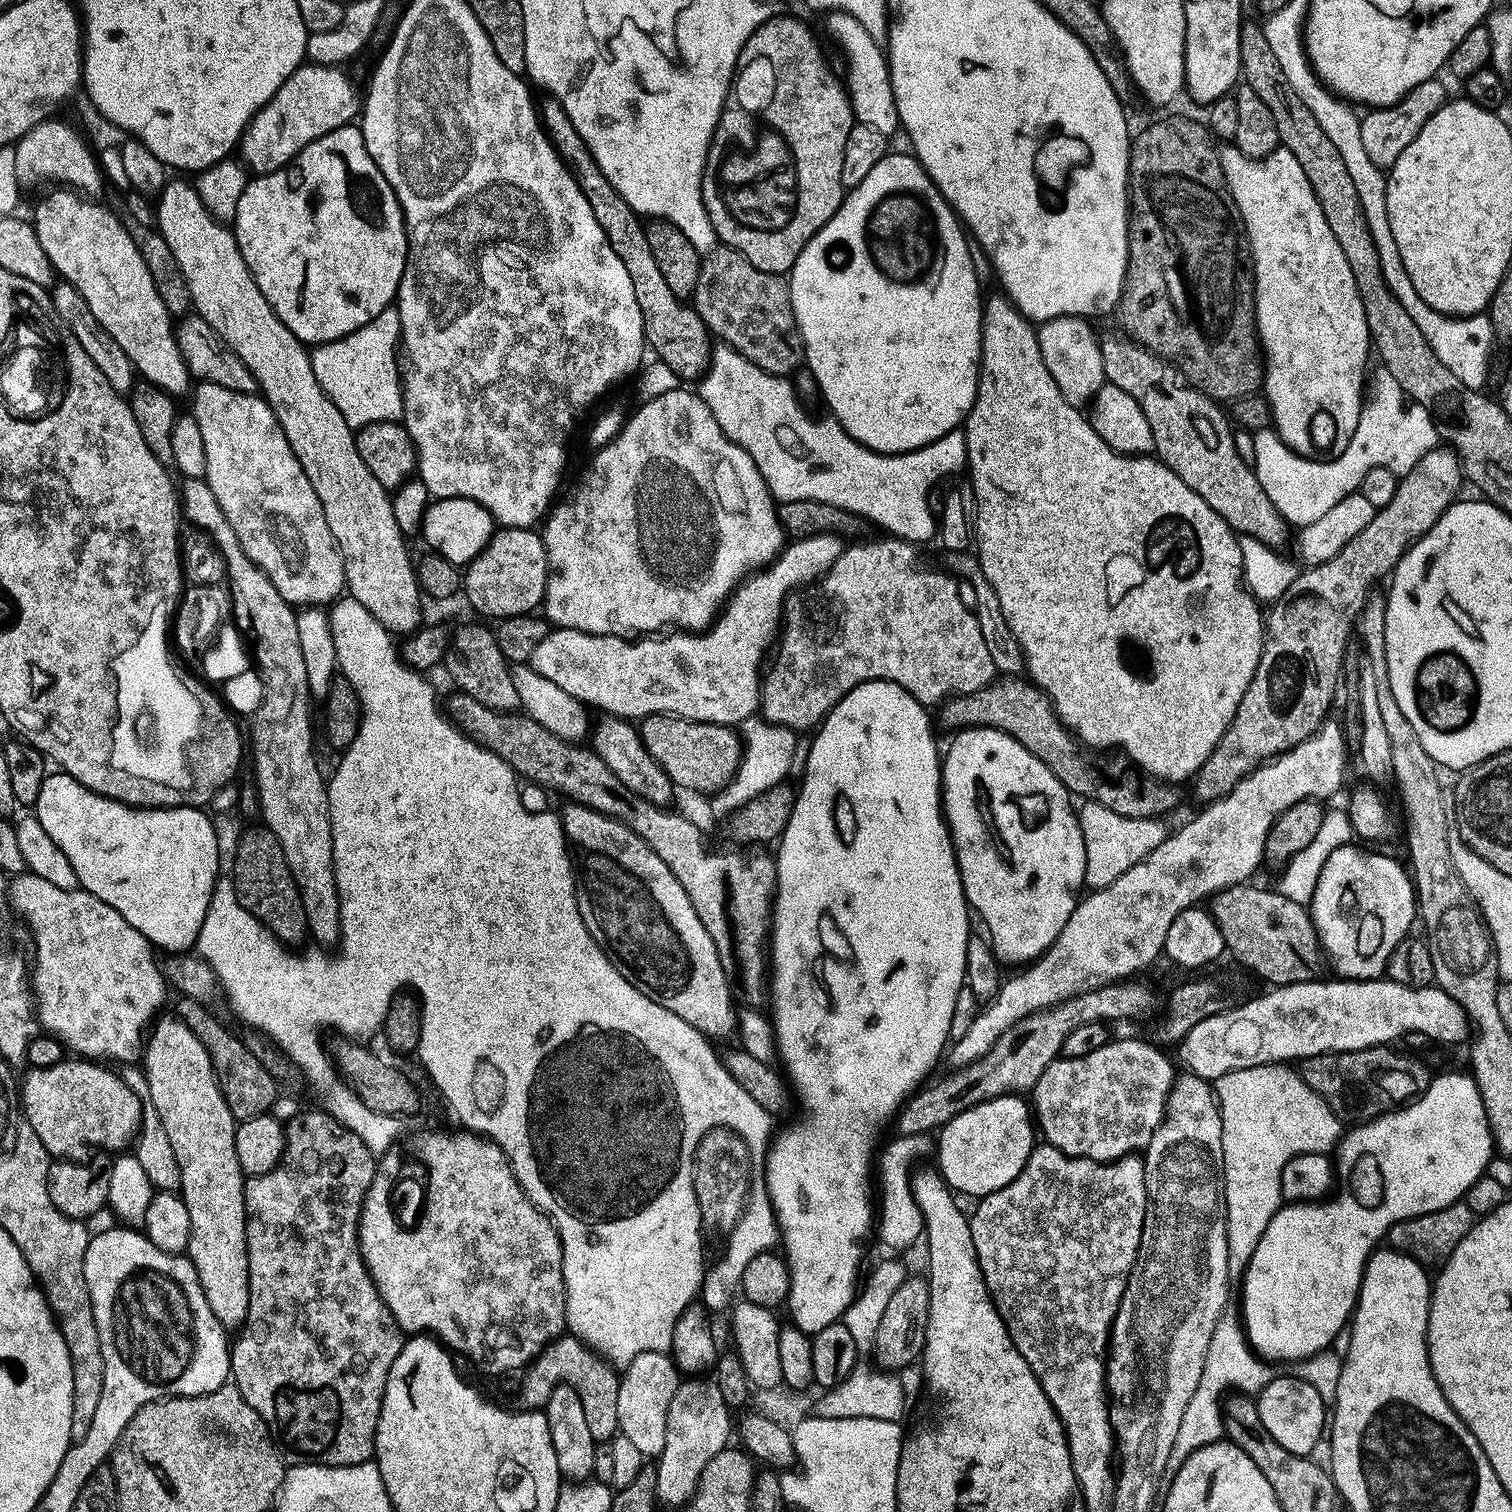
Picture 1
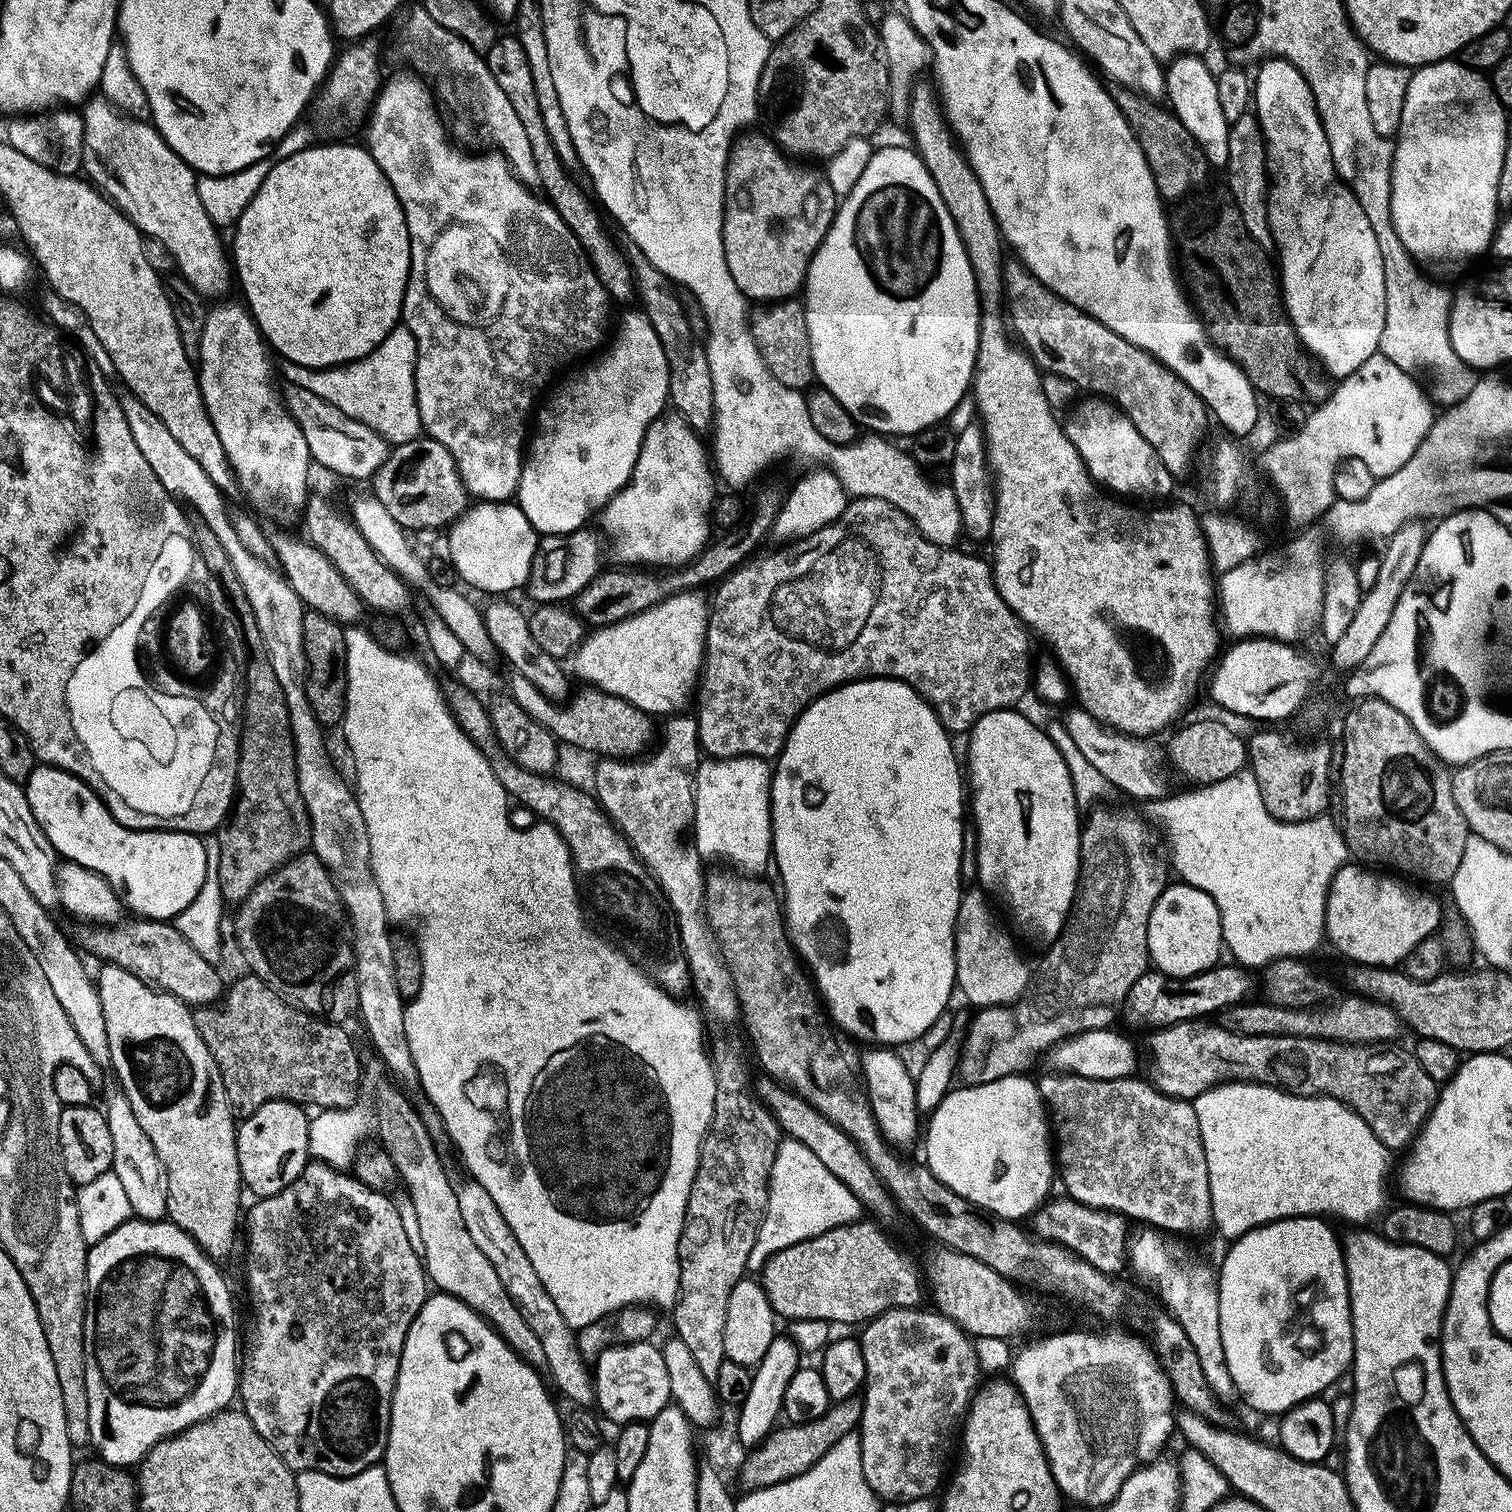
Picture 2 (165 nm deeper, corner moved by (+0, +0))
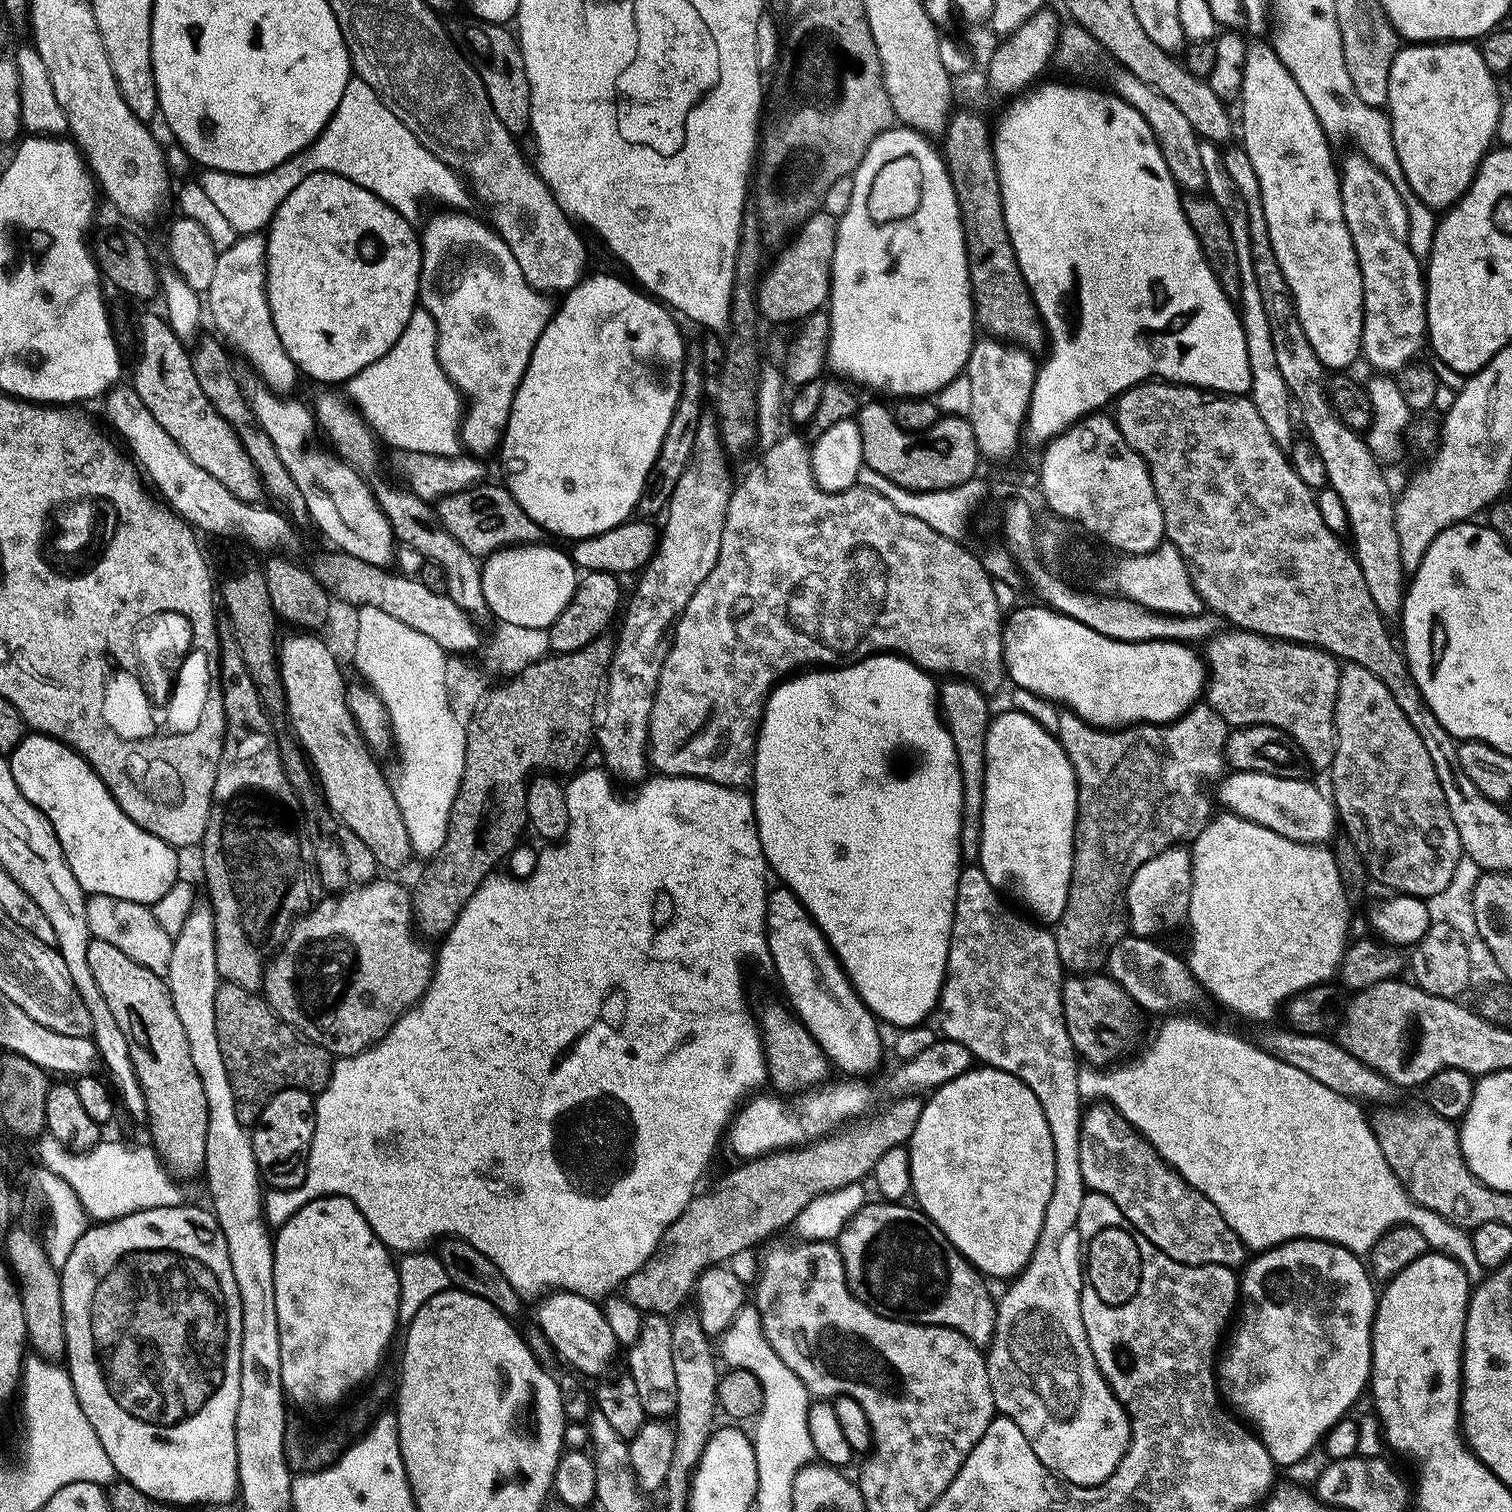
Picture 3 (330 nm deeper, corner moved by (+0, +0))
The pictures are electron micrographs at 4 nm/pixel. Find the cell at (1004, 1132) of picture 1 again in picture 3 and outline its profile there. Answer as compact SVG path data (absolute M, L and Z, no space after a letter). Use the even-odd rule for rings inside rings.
M977 1067L931 1093L910 1149L911 1195L920 1211L933 1220L981 1277L992 1282L1023 1277L1038 1246L1056 1181L1054 1134L1050 1134L1050 1122L1046 1122L1034 1090L1002 1070Z

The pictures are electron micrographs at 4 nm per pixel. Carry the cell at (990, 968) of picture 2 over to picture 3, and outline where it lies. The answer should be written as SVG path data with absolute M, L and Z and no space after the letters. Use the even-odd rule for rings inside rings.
M968 866L961 871L958 882L958 898L956 899L956 913L954 914L954 926L952 927L952 941L950 941L950 954L948 955L948 973L944 979L944 989L940 995L938 1005L938 1017L940 1016L939 1031L943 1039L953 1040L966 1050L981 1065L989 1068L997 1068L1014 1078L1018 1078L1027 1088L1034 1090L1038 1102L1042 1102L1042 1110L1046 1114L1046 1122L1050 1122L1050 1134L1054 1134L1054 1150L1056 1151L1056 1181L1054 1182L1054 1198L1050 1198L1050 1206L1046 1210L1046 1222L1042 1226L1042 1234L1038 1238L1038 1246L1030 1258L1026 1269L1026 1281L1028 1280L1028 1301L1024 1301L1024 1296L1018 1289L1012 1288L1004 1297L999 1297L996 1313L998 1322L996 1323L996 1339L992 1341L986 1352L988 1361L988 1373L990 1374L991 1389L994 1392L994 1400L997 1411L1005 1418L1015 1423L1022 1434L1025 1435L1031 1449L1034 1450L1044 1466L1050 1469L1061 1479L1069 1484L1080 1485L1083 1488L1096 1488L1098 1485L1108 1481L1118 1466L1121 1465L1122 1458L1129 1450L1129 1443L1132 1441L1132 1424L1127 1412L1121 1405L1120 1399L1112 1392L1108 1385L1108 1379L1100 1372L1098 1362L1094 1358L1094 1350L1090 1350L1090 1342L1086 1334L1086 1322L1082 1318L1082 1294L1084 1284L1079 1275L1071 1276L1068 1273L1068 1264L1060 1260L1064 1256L1064 1243L1068 1240L1068 1235L1077 1231L1080 1215L1082 1214L1082 1202L1088 1196L1088 1188L1082 1178L1082 1162L1080 1161L1080 1134L1084 1127L1084 1113L1086 1111L1086 1101L1080 1094L1080 1073L1082 1071L1082 1061L1076 1054L1074 1042L1070 1042L1070 1030L1066 1026L1064 1017L1064 982L1066 979L1066 969L1062 958L1058 954L1058 942L1055 935L1047 927L1039 923L1031 922L1027 924L1020 916L1015 916L1002 899L1001 893L986 878L983 868L979 866Z

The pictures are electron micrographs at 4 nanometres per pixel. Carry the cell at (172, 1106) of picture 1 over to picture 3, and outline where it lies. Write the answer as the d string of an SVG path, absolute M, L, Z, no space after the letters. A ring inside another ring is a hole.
M93 939L90 946L90 970L94 970L94 978L98 978L98 986L108 1000L110 1014L118 1018L118 1026L122 1026L122 1034L126 1034L126 1042L130 1042L130 1058L148 1102L146 1120L152 1123L151 1143L156 1155L173 1177L201 1175L206 1162L208 1133L206 1090L202 1088L202 1078L198 1078L198 1070L194 1068L194 1058L190 1056L190 1038L186 1038L186 1026L182 1026L182 1018L178 1018L178 1010L174 1010L174 998L165 977L156 976L148 968L126 958L126 954L110 946L110 942L97 939Z

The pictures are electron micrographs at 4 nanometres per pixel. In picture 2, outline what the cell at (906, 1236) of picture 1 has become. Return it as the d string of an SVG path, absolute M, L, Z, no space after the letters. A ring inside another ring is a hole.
M791 1138L781 1141L768 1185L767 1214L750 1254L749 1271L759 1273L776 1253L855 1223L861 1219L863 1212L853 1192L826 1168L809 1147Z

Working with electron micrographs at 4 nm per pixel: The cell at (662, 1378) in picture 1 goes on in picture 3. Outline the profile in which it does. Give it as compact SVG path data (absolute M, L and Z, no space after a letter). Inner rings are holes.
M557 1292L545 1295L540 1304L539 1331L552 1343L552 1351L561 1356L580 1376L600 1376L612 1364L618 1343L611 1330L604 1309L595 1299L573 1292Z

